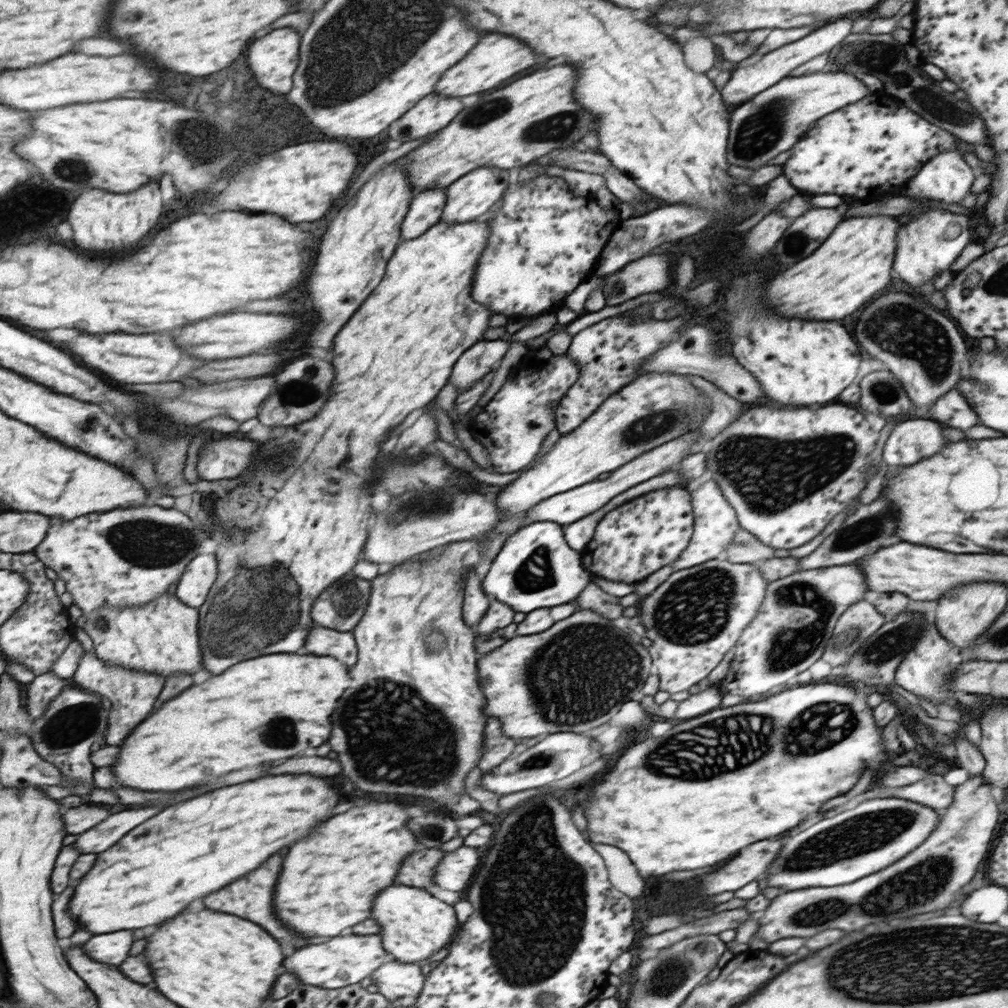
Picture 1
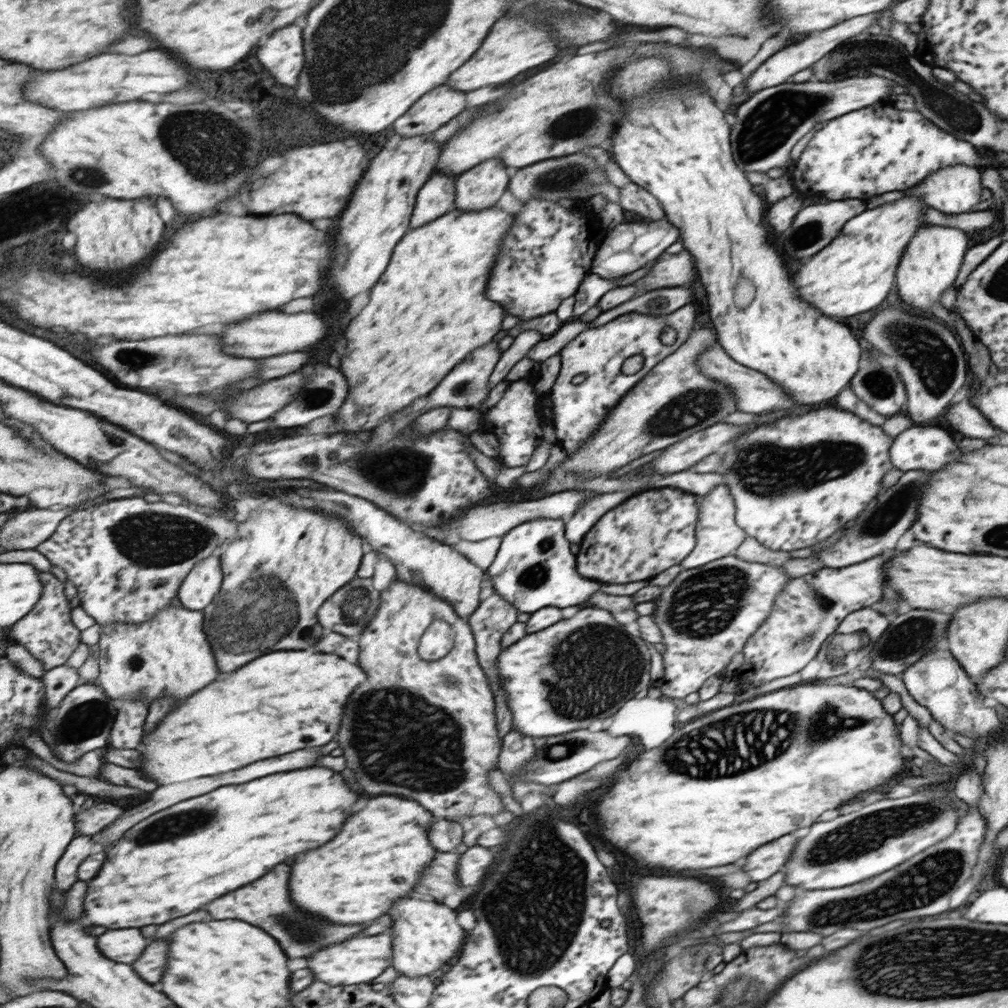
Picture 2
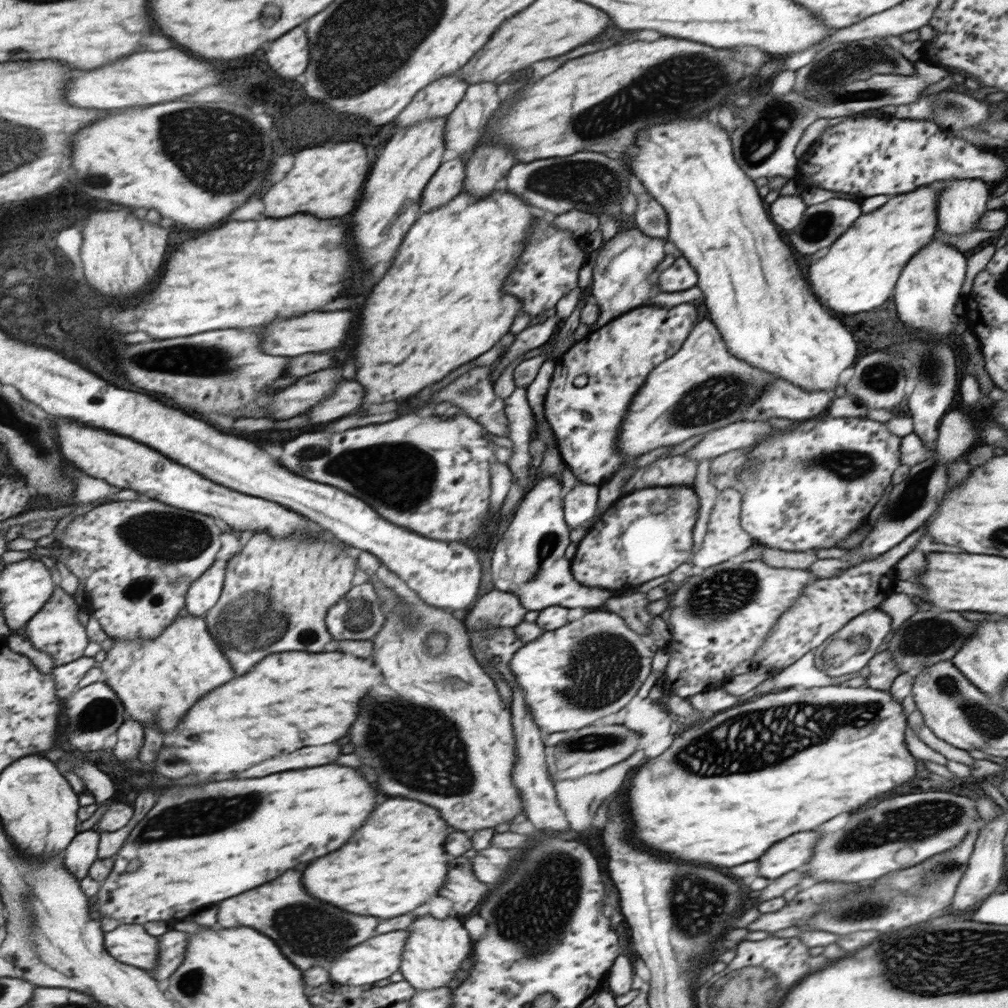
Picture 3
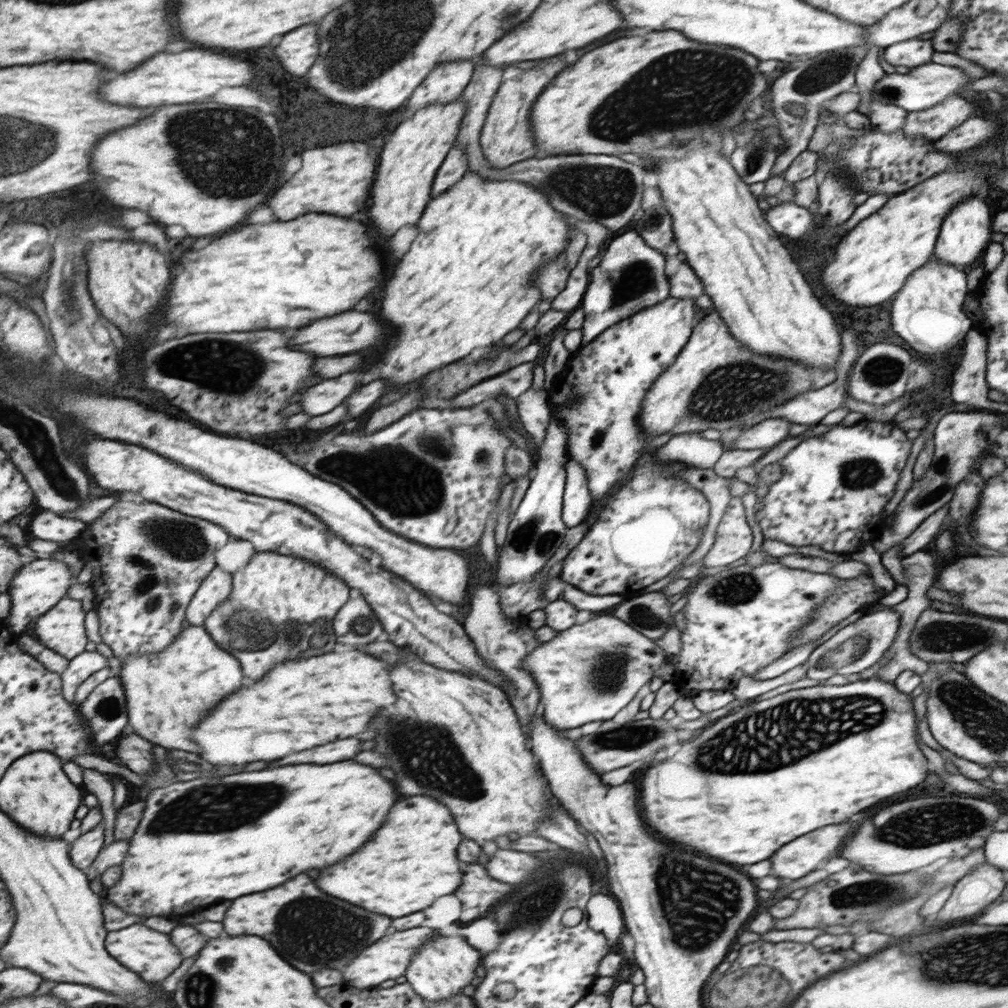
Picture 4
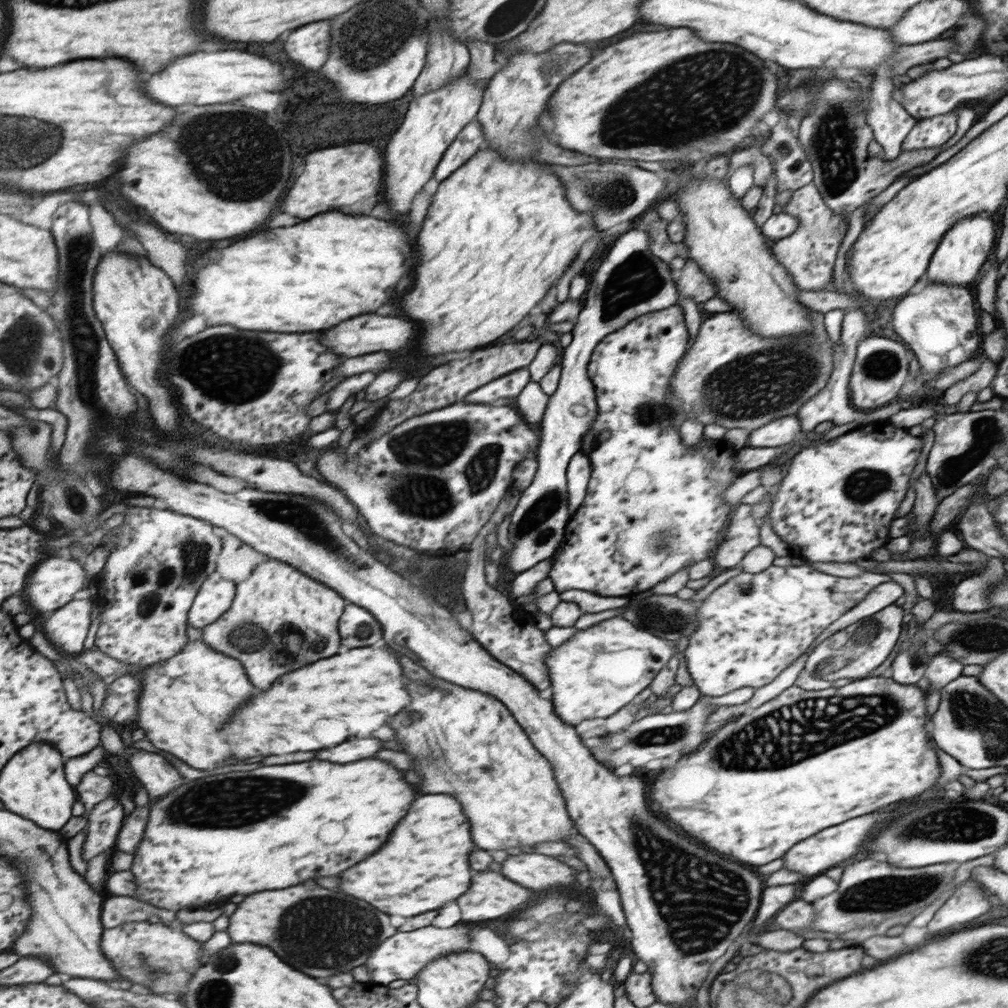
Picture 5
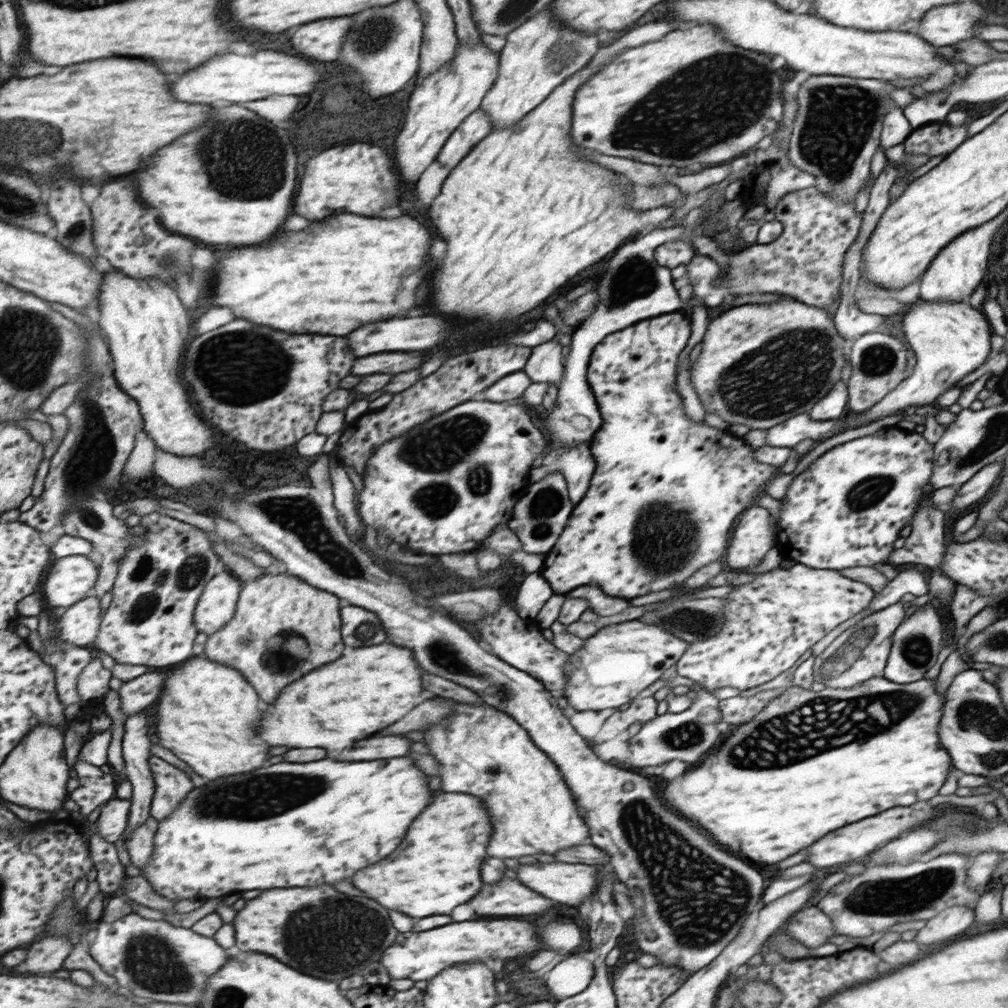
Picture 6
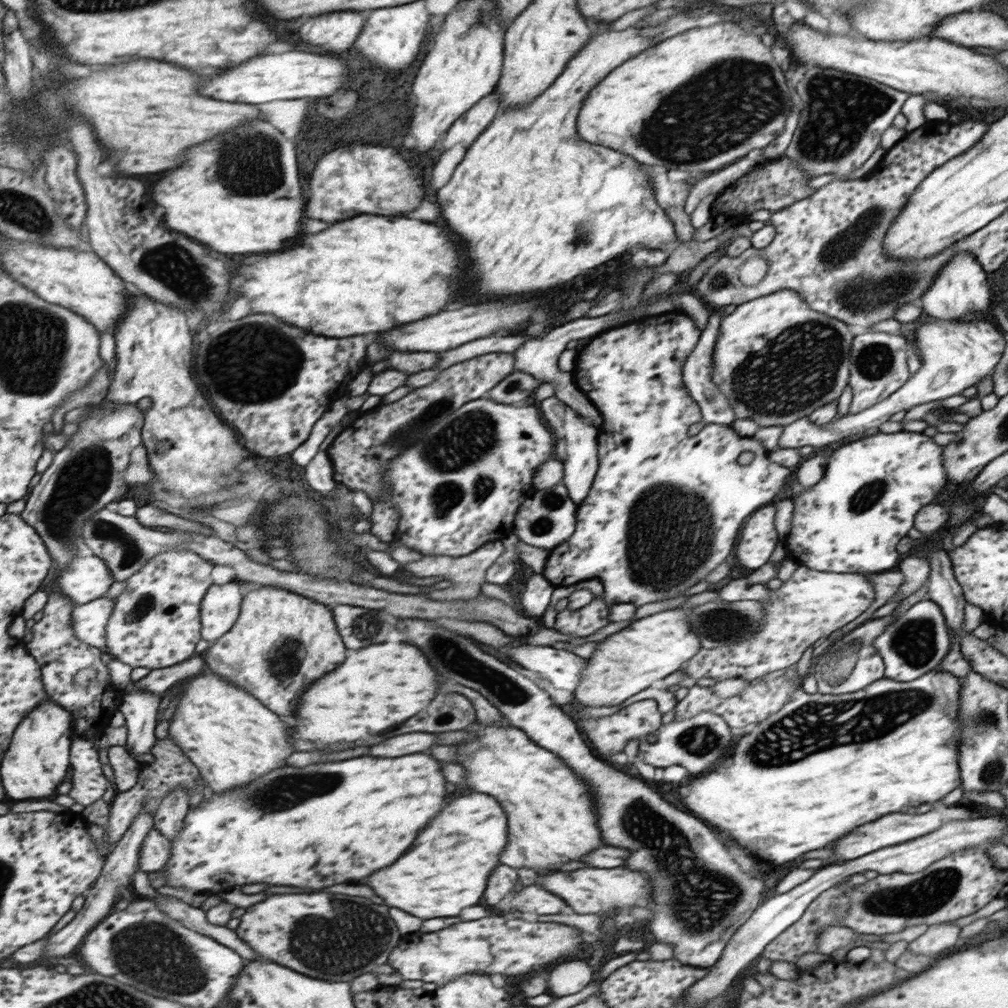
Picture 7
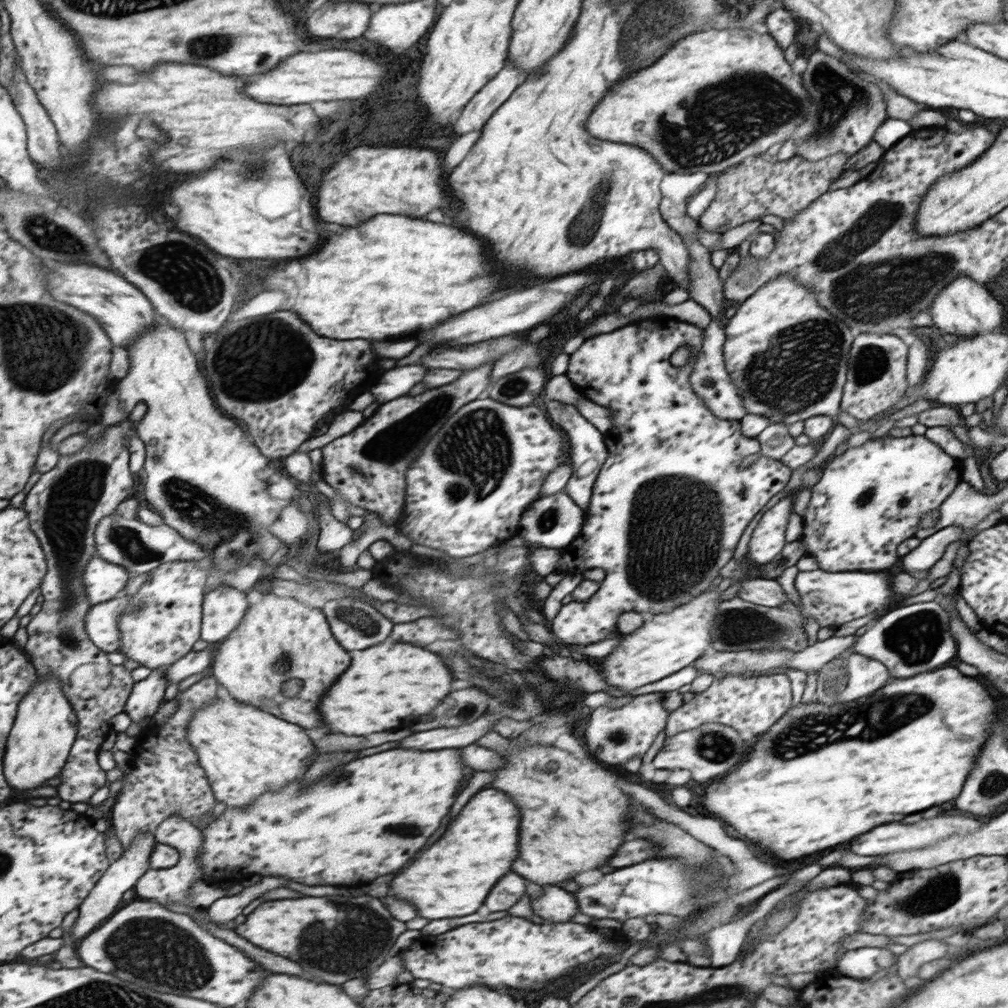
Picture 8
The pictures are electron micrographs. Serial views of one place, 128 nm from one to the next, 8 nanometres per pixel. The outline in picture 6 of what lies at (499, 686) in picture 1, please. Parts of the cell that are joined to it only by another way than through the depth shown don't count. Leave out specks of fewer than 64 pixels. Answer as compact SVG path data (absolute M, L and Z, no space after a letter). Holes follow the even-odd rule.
M637 620L605 626L587 640L583 640L579 650L567 657L567 662L563 664L563 674L565 674L563 698L567 700L567 706L573 712L617 710L618 706L630 702L641 690L647 688L651 682L655 682L666 669L675 665L688 646L688 642L673 635L672 632L663 632L653 624L641 624Z

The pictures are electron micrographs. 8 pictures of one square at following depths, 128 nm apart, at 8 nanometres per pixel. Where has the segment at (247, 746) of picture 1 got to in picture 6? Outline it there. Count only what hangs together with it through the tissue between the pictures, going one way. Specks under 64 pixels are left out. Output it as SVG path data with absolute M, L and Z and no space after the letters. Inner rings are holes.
M381 644L381 646L365 646L365 648L345 648L345 654L337 660L337 662L331 662L329 666L321 666L321 670L313 670L309 674L305 674L305 678L299 678L297 682L291 682L287 688L285 688L285 694L281 694L281 698L269 706L265 710L265 718L261 718L261 738L265 738L265 742L269 742L269 746L285 746L285 748L325 748L325 750L343 750L347 748L351 742L355 740L361 740L377 730L383 730L387 728L389 724L393 724L395 720L399 720L401 716L405 716L405 712L409 712L413 706L417 706L419 702L423 702L423 698L419 696L421 692L421 680L419 680L419 670L409 654L409 650L405 648L397 648L393 644Z

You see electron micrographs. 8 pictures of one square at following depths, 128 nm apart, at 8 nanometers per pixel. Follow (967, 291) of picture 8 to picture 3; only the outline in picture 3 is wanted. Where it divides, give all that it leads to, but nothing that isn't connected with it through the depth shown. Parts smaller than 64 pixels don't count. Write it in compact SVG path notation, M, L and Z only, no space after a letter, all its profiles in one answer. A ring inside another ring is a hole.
M980 178L947 180L940 186L937 226L955 236L975 230L985 213L987 186Z

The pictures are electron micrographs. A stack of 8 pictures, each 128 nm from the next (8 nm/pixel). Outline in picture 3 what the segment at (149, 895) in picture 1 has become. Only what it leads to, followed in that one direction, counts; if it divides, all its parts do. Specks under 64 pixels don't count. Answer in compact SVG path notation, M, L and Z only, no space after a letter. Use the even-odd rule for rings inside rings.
M339 764L271 774L263 780L223 780L205 788L201 786L199 790L189 788L181 796L163 794L161 802L119 850L113 872L95 896L95 906L105 918L117 918L119 924L187 918L211 904L267 884L289 868L339 850L367 818L375 798L377 792L373 786L353 768Z

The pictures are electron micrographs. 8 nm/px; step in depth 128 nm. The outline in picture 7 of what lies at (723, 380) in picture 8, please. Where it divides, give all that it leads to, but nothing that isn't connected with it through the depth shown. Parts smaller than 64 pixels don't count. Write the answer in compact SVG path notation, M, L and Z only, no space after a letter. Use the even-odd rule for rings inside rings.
M711 312L709 314L705 328L700 331L697 343L695 343L693 349L691 349L691 353L689 353L687 359L685 359L681 376L683 376L683 382L685 382L685 388L689 396L696 402L700 410L703 422L730 425L735 420L735 414L733 414L733 410L731 410L731 404L727 402L725 396L721 395L721 392L717 390L717 386L711 382L711 371L713 371L711 353L713 353L713 343L715 343L717 331L719 331L719 321L721 321L721 316L718 313Z

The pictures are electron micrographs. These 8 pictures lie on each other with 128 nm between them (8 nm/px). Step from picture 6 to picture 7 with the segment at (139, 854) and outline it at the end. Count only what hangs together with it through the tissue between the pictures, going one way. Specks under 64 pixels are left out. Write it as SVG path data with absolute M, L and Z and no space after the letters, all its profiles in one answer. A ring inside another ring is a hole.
M153 828L147 834L141 849L141 859L139 859L139 869L148 873L161 871L169 857L171 857L172 840L169 840L159 829Z

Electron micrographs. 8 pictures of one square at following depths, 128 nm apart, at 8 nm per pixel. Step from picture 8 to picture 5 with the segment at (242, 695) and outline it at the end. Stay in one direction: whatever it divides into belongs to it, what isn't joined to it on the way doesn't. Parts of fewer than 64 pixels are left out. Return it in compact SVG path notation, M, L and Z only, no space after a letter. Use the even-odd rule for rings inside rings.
M271 557L259 564L247 580L238 583L237 590L229 612L222 620L203 629L203 641L213 649L245 662L245 666L249 666L249 678L253 674L253 682L257 682L261 690L269 690L281 676L289 674L289 670L297 670L297 666L307 666L339 652L340 620L349 602L338 590ZM293 634L301 634L313 642L313 652L307 654L307 660L303 660L305 664L297 664L297 658L287 646L287 640Z

